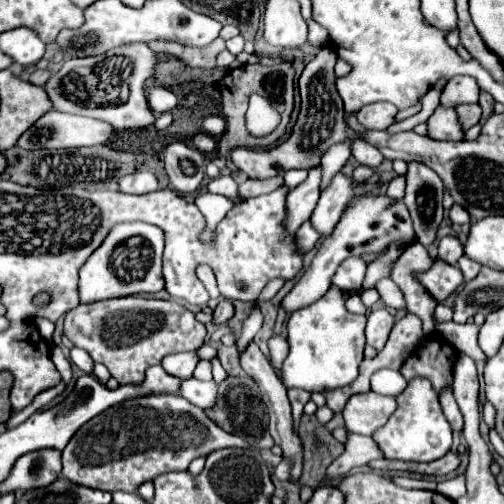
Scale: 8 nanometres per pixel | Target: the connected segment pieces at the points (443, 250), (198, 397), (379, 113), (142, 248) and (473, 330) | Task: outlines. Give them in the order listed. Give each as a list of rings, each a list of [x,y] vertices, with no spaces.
[[[453,236],[441,238],[441,242],[439,242],[439,254],[437,254],[439,260],[455,266],[461,256],[463,256],[463,246],[459,244],[457,238],[453,238]]]
[[[187,378],[181,384],[181,396],[187,398],[191,404],[207,410],[207,408],[213,408],[217,402],[217,384]]]
[[[371,104],[371,106],[363,106],[357,112],[357,120],[367,128],[367,130],[387,130],[391,124],[395,124],[395,116],[397,116],[397,108],[393,104]]]
[[[121,222],[103,240],[103,244],[89,256],[79,270],[79,296],[81,302],[95,302],[107,298],[119,298],[139,292],[161,292],[161,254],[163,232],[145,222]]]
[[[435,322],[435,330],[459,352],[465,352],[475,362],[487,360],[477,344],[479,328],[475,324],[455,324],[455,322]]]

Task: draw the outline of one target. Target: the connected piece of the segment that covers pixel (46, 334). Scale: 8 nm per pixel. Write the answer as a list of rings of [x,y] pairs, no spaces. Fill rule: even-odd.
[[[37,318],[35,324],[39,330],[41,337],[50,342],[55,329],[54,323],[45,318]]]

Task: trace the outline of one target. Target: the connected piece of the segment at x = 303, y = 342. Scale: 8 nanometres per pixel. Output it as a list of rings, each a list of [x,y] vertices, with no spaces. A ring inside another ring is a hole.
[[[331,286],[329,292],[317,302],[313,302],[309,308],[295,310],[287,322],[291,352],[281,366],[285,388],[321,392],[323,388],[335,390],[351,384],[357,378],[359,364],[363,360],[365,348],[363,330],[365,330],[365,316],[347,312],[345,294],[335,286]]]

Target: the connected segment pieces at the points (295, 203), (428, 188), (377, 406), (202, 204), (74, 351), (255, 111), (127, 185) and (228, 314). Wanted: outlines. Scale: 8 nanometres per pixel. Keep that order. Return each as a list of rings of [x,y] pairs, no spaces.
[[[315,166],[309,170],[309,178],[293,188],[287,196],[287,230],[295,234],[303,220],[309,220],[317,200],[319,200],[319,188],[321,188],[321,166]]]
[[[411,164],[407,172],[407,188],[403,202],[413,218],[413,230],[419,244],[429,246],[437,242],[437,230],[443,220],[443,182],[423,164]]]
[[[369,390],[365,394],[355,394],[349,398],[343,408],[343,418],[345,426],[351,432],[371,436],[375,428],[381,428],[389,420],[391,412],[395,412],[395,398]]]
[[[205,192],[205,194],[199,194],[195,198],[195,204],[201,208],[203,216],[207,218],[207,224],[209,226],[215,226],[225,214],[229,208],[233,208],[235,204],[231,200],[227,200],[225,196],[219,196],[219,194],[211,194],[211,192]]]
[[[73,346],[69,352],[71,352],[69,358],[71,358],[73,364],[77,364],[83,372],[91,372],[91,368],[93,368],[93,360],[91,360],[91,356],[89,356],[85,350]]]
[[[253,94],[249,100],[249,110],[247,110],[247,128],[253,136],[267,136],[269,132],[275,130],[279,124],[279,112],[263,100],[263,96]]]
[[[137,172],[137,174],[123,176],[119,180],[119,190],[127,192],[127,194],[143,194],[143,190],[151,190],[151,192],[159,190],[159,184],[157,184],[155,174],[151,174],[151,172]]]
[[[219,300],[217,308],[213,312],[213,324],[229,322],[233,318],[233,312],[235,312],[235,308],[233,308],[233,304],[229,300]]]

